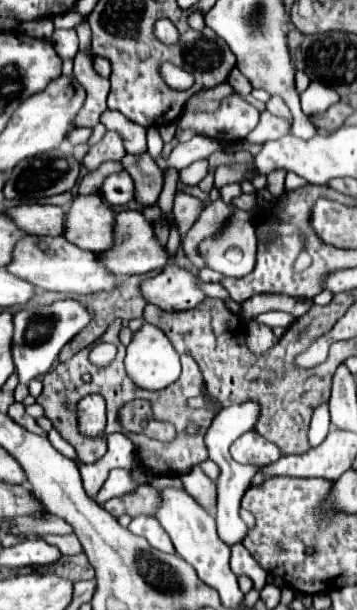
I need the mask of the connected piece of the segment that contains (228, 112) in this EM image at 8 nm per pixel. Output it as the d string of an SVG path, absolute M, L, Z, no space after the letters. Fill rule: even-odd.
M238 93L224 97L220 107L210 113L190 113L186 111L178 119L180 129L192 129L196 135L206 135L218 139L220 143L230 143L236 139L246 139L248 133L258 125L260 113L246 103Z

